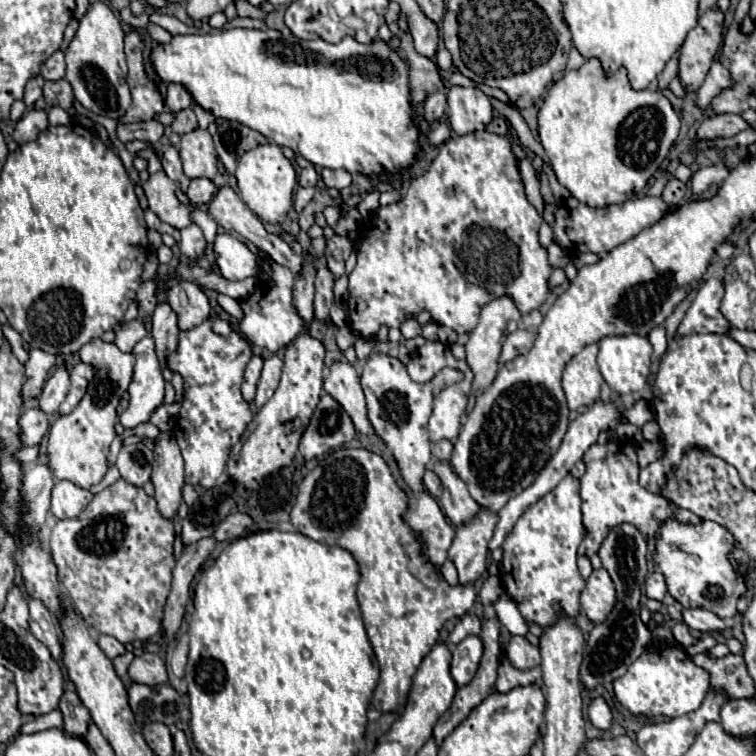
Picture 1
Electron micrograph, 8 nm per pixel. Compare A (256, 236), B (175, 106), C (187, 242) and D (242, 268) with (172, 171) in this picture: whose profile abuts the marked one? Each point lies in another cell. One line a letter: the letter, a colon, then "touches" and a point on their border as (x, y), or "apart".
A: apart
B: apart
C: apart
D: apart

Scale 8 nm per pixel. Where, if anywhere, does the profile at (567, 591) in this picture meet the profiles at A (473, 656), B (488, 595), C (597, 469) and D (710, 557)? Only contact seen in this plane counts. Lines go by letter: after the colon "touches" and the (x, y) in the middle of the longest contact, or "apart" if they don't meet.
A: apart
B: touches (502, 583)
C: touches (581, 516)
D: apart

